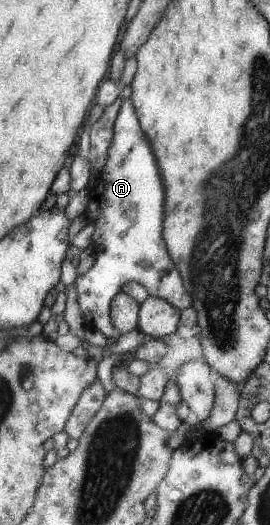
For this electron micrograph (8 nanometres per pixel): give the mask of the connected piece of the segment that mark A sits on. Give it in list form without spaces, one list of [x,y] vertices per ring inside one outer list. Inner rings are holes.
[[[129,99],[122,102],[115,116],[104,166],[87,195],[84,216],[94,226],[90,243],[94,261],[74,281],[76,302],[86,330],[98,330],[113,343],[118,340],[120,334],[108,321],[109,304],[128,280],[138,282],[149,295],[167,301],[175,309],[190,307],[190,295],[183,288],[162,238],[164,188],[156,160]]]

